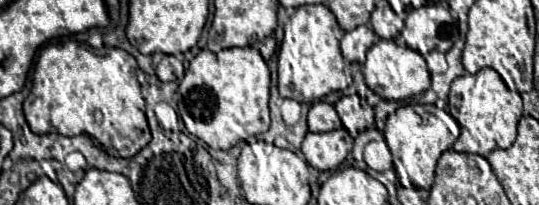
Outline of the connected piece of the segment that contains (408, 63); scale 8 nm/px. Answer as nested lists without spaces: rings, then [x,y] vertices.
[[[396,40],[376,42],[368,50],[368,58],[364,62],[362,72],[364,72],[364,80],[368,88],[386,100],[406,100],[430,88],[430,72],[422,54],[418,54],[416,50],[410,50],[406,44],[400,44]]]

